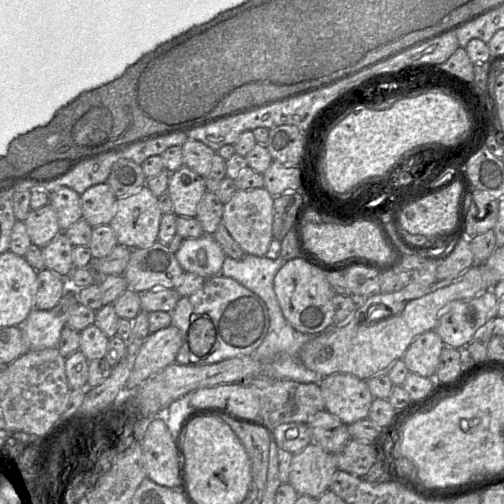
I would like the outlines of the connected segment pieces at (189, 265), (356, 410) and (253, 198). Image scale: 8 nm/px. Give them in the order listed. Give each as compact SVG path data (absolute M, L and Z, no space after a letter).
M211 235L184 239L175 257L184 270L211 278L221 273L225 253Z
M335 373L321 378L320 389L325 410L346 425L368 418L374 400L366 380L349 373Z
M264 187L236 190L231 198L224 203L222 224L247 255L265 256L273 239L273 203L272 196Z

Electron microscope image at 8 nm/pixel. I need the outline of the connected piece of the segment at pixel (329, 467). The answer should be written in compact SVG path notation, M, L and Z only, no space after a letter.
M312 442L293 455L289 483L299 495L318 499L330 489L337 470L335 456Z

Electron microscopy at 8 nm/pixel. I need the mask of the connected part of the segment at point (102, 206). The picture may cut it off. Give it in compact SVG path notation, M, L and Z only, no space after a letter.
M106 183L88 188L80 195L82 219L92 228L109 225L116 211L117 198Z

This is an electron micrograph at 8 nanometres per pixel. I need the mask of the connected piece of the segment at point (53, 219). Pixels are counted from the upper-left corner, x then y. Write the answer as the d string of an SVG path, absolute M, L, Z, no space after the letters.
M50 203L39 209L31 209L23 222L31 242L40 248L62 233L56 212Z

